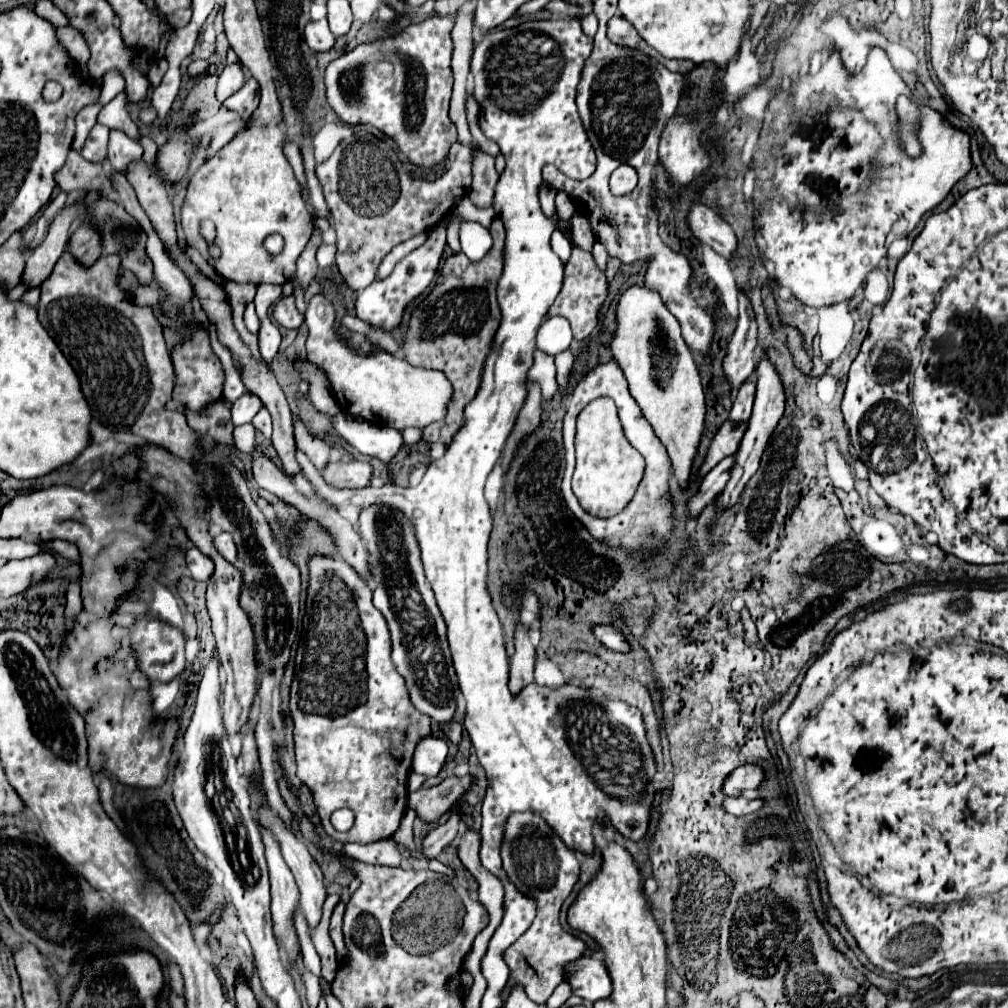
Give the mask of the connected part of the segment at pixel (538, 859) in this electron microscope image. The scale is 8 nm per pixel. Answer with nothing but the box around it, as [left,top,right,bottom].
[500,811,586,1003]

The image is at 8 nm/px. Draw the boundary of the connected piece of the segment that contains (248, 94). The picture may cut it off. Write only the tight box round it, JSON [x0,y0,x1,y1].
[224,79,258,119]

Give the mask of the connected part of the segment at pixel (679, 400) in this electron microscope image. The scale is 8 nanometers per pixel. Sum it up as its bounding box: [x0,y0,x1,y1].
[610,285,706,487]

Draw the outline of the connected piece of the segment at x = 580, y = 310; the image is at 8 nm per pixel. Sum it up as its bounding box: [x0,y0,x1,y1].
[548,247,608,341]

